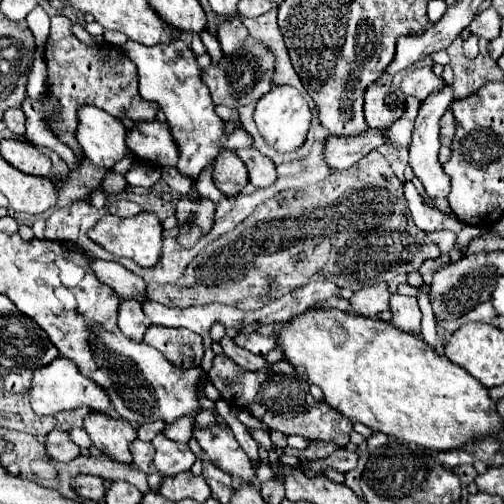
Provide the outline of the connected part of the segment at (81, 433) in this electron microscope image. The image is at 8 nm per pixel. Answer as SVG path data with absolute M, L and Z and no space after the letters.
M72 429L68 435L70 435L70 439L72 439L78 447L86 447L86 449L88 449L88 447L92 445L92 441L90 441L90 437L88 437L88 433L86 433L84 429Z

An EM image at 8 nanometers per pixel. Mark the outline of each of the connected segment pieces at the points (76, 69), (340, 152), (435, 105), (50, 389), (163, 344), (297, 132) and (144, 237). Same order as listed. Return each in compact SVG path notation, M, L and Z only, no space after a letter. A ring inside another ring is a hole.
M64 15L52 17L50 37L44 47L44 57L48 63L48 89L62 103L62 113L56 115L56 123L52 125L56 137L68 145L74 153L80 153L82 147L76 141L76 111L80 105L96 105L110 113L112 117L128 117L132 121L152 121L156 119L158 105L146 99L140 99L138 93L138 75L136 65L130 59L124 59L124 51L120 47L104 43L104 47L88 47L70 31L72 21Z
M366 129L364 135L352 137L328 137L326 145L326 161L332 169L346 169L360 161L370 149L384 145L384 129Z
M446 85L442 91L438 93L432 93L428 95L422 105L420 105L420 111L418 111L418 117L416 117L416 123L414 123L414 131L412 131L412 147L408 147L408 165L412 167L414 175L422 181L424 185L424 191L428 197L442 197L446 199L448 193L450 193L450 179L448 175L444 173L440 161L438 161L438 149L440 149L440 141L438 141L438 121L440 117L448 111L452 103L452 89Z
M54 359L48 367L36 369L30 385L30 403L36 415L54 415L60 411L72 411L78 407L90 407L92 411L106 413L110 409L110 399L102 387L84 377L70 359Z
M150 325L142 341L158 349L178 369L190 369L200 365L204 355L202 337L182 327L170 329Z
M276 85L272 87L270 93L264 95L264 99L256 103L254 121L256 121L260 135L272 149L280 153L290 153L290 151L300 149L306 141L306 133L310 127L310 109L304 97L298 93L298 89L288 87L288 85Z
M142 213L142 215L126 217L126 219L106 215L88 231L88 237L100 247L104 247L106 251L120 257L128 257L140 267L152 267L160 259L160 251L162 251L162 225L158 217L152 213Z

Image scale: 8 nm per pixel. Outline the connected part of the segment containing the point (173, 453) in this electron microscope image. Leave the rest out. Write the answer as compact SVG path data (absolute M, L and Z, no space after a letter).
M158 433L152 439L152 445L156 447L154 465L164 475L176 475L176 473L188 471L192 467L192 463L196 461L196 455L190 451L190 447L186 443L170 441L162 433Z

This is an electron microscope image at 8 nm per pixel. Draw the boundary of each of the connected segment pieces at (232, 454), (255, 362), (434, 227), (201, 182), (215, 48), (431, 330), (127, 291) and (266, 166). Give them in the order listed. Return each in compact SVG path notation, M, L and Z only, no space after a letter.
M194 423L192 437L198 441L202 451L208 455L208 459L220 467L222 471L230 475L238 475L242 481L252 483L254 479L254 465L244 453L244 449L234 439L234 433L224 423L214 423L208 429L200 429Z
M224 335L224 337L220 339L220 345L222 345L222 349L224 349L224 355L228 355L230 359L234 359L234 361L236 361L240 367L244 367L244 369L258 371L258 369L262 369L262 367L266 365L266 361L264 361L260 355L254 355L254 353L246 351L246 349L238 347L238 345L234 343L234 339L228 337L228 335Z
M410 181L404 185L404 197L408 201L408 209L412 213L412 221L414 221L414 225L420 231L432 233L432 231L440 231L440 229L450 229L450 231L454 231L458 235L464 229L464 223L460 223L454 215L446 217L438 209L428 207L422 201L422 195L416 191L414 183L410 183Z
M208 167L208 169L204 169L204 171L200 173L198 183L196 183L196 189L198 189L206 199L210 199L210 201L214 201L214 203L220 203L222 199L226 199L226 197L216 189L216 185L212 183L212 167Z
M204 29L202 33L200 33L200 39L202 39L202 43L204 43L204 47L206 47L206 51L210 53L210 57L212 57L212 61L220 61L222 57L222 51L220 51L220 43L218 43L218 39L216 39L216 35L214 33L210 33L208 29Z
M422 287L418 289L418 303L420 303L420 309L422 309L422 337L424 337L430 345L436 345L436 343L438 343L436 319L434 319L434 315L432 315L430 299L428 299L428 295L422 291Z
M92 257L92 269L98 275L98 279L104 279L106 285L110 285L122 299L148 299L146 297L146 283L144 279L132 275L128 269L124 269L120 263L102 261Z
M254 147L236 149L236 155L244 161L244 165L248 169L250 185L254 185L254 187L270 187L276 181L274 163L268 157L264 157L258 149L254 149Z

